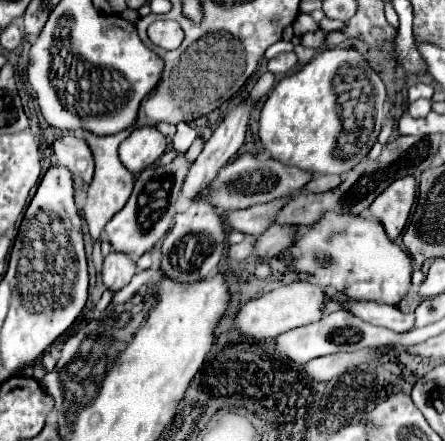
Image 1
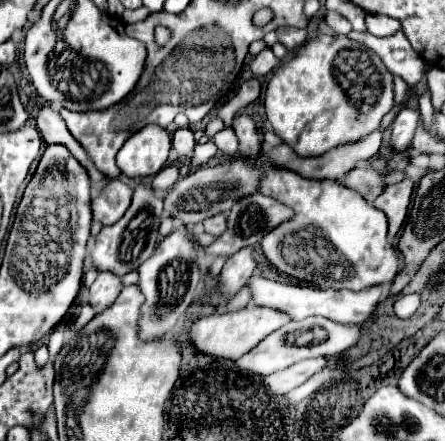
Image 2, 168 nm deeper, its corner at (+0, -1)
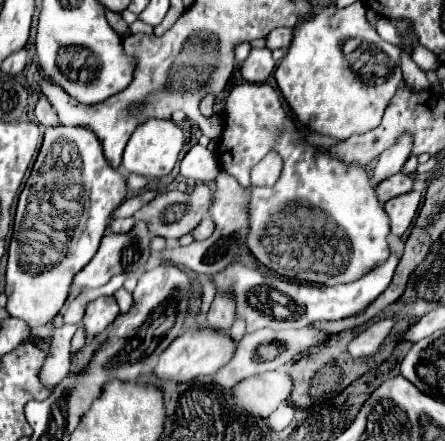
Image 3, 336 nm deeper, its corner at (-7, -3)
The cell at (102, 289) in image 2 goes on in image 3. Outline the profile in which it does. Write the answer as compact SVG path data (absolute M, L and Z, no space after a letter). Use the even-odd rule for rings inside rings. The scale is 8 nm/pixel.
M114 295L98 297L86 305L86 313L82 325L86 327L86 335L94 337L102 333L114 319L118 317L118 303Z

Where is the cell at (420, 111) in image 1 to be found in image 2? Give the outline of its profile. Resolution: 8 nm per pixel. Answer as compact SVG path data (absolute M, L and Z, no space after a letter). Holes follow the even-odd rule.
M403 109L395 115L391 123L391 141L389 141L389 147L393 153L403 153L409 149L417 127L417 117L419 113L411 109Z

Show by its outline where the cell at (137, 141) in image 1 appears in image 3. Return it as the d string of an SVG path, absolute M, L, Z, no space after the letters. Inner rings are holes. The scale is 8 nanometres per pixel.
M148 119L130 137L126 151L124 151L122 167L130 173L138 173L138 175L144 175L148 179L164 177L174 169L182 145L184 145L184 135L182 135L182 129L176 123L162 121L162 119Z

